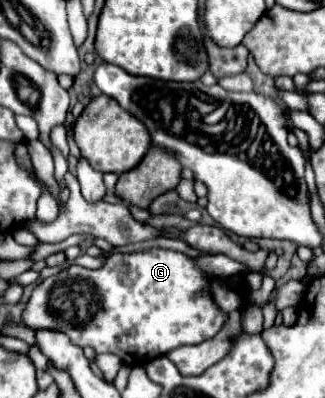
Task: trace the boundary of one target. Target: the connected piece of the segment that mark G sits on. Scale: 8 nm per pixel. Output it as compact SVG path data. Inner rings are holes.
M153 248L133 254L111 254L99 270L71 266L57 276L43 280L33 290L31 300L23 312L23 320L33 330L58 329L67 334L74 344L80 347L91 346L95 354L111 352L117 354L128 367L141 366L157 356L167 354L173 348L209 340L223 328L227 314L217 308L209 288L209 274L203 272L193 258L181 252Z

